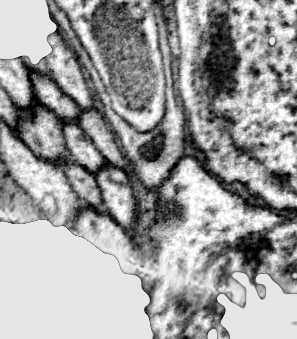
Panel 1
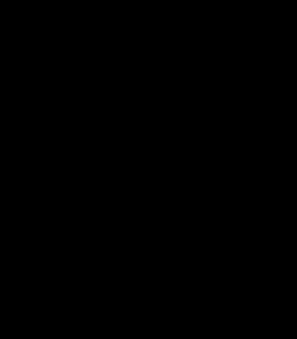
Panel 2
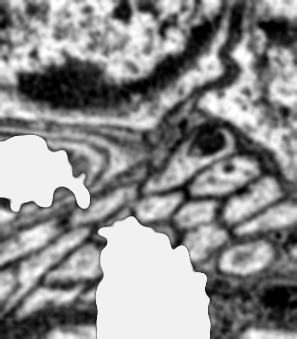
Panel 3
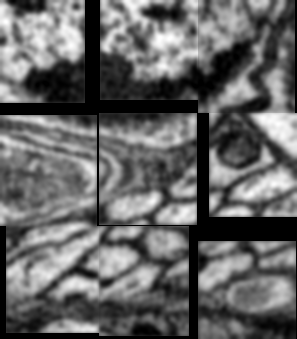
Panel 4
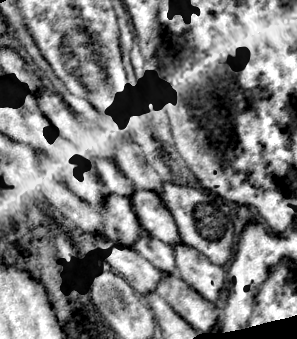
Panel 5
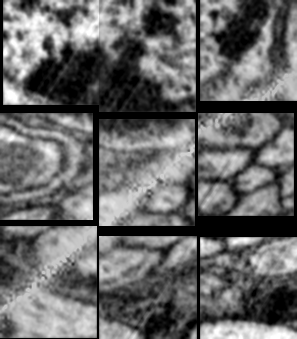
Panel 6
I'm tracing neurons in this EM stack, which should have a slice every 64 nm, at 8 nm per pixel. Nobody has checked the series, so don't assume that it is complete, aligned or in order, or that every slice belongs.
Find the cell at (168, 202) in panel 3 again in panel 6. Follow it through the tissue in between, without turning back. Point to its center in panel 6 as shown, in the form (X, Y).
(212, 164)

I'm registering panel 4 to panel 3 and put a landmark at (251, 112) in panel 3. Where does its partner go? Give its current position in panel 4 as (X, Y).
(284, 129)

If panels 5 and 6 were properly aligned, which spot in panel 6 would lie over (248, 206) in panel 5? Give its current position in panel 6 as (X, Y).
(232, 91)

